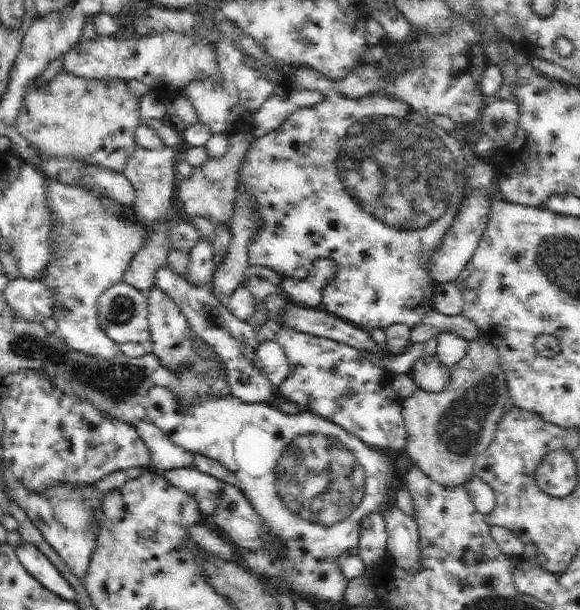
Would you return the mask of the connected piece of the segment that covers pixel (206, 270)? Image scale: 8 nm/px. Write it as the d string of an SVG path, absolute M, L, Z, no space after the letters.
M202 236L191 247L190 255L190 283L194 285L206 285L213 279L214 270L216 267L214 249L212 242L208 238Z

